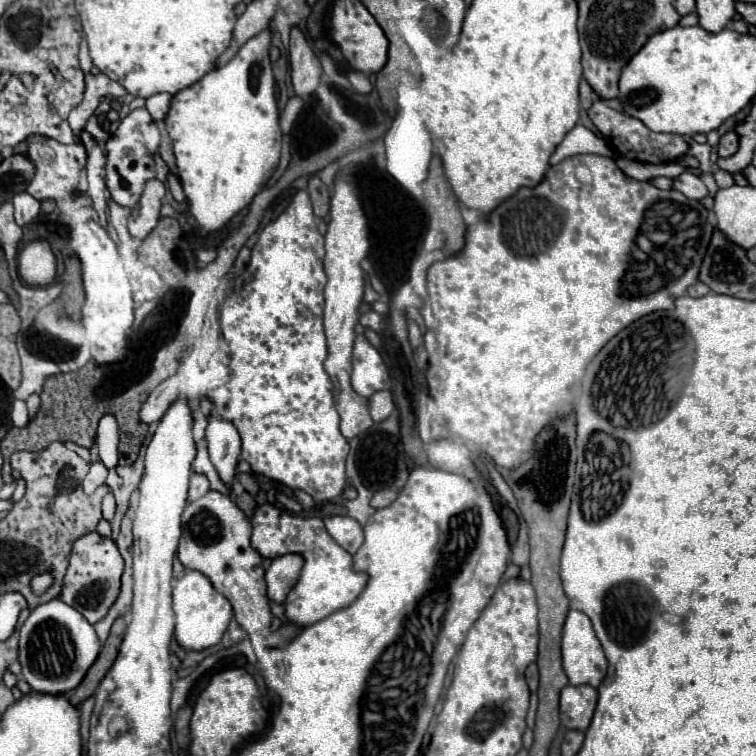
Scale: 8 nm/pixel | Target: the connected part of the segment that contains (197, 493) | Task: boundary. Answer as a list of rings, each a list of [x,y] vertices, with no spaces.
[[[194,473],[192,477],[190,477],[190,491],[188,491],[188,501],[192,503],[192,501],[196,501],[196,499],[200,499],[204,493],[208,493],[210,491],[210,485],[208,485],[208,479],[204,477],[204,475],[198,475],[198,473]]]

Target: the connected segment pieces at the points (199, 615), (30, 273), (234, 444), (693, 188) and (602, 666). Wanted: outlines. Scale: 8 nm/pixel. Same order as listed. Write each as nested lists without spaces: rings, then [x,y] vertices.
[[[186,571],[184,577],[180,577],[172,591],[174,599],[174,613],[176,613],[176,629],[174,637],[178,645],[186,651],[202,651],[212,645],[218,645],[224,631],[228,629],[228,623],[232,619],[232,605],[224,595],[220,595],[206,575],[200,571]]]
[[[32,241],[18,257],[18,271],[28,285],[48,285],[56,277],[56,257],[48,243]]]
[[[208,415],[208,427],[206,427],[206,439],[204,438],[204,441],[208,441],[208,449],[206,442],[206,451],[210,453],[212,463],[216,465],[216,471],[220,473],[222,481],[224,481],[226,485],[230,485],[232,479],[234,479],[234,471],[236,471],[235,478],[238,477],[239,473],[242,473],[236,468],[238,457],[240,457],[240,445],[242,445],[236,427],[234,427],[230,421],[222,421],[222,419],[214,417],[214,415]]]
[[[686,171],[686,173],[682,173],[680,177],[674,179],[674,189],[684,193],[688,199],[696,199],[696,201],[700,201],[700,199],[704,199],[708,195],[708,189],[700,181],[700,177],[690,173],[690,171]]]
[[[568,611],[562,631],[562,665],[572,685],[598,687],[606,675],[606,655],[592,629],[592,621],[582,611]]]

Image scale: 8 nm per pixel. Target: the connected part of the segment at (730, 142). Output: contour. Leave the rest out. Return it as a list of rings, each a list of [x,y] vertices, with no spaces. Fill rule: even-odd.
[[[734,131],[722,135],[720,145],[718,145],[718,155],[720,157],[732,157],[738,151],[738,135]]]

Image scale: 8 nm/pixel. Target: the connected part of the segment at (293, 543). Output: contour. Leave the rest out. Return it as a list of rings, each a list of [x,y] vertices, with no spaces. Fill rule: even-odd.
[[[260,505],[252,517],[252,547],[262,557],[280,557],[286,553],[302,553],[306,563],[298,583],[286,597],[286,617],[296,625],[312,625],[330,613],[348,607],[364,589],[368,575],[352,569],[352,555],[344,551],[328,535],[320,517],[296,517],[272,505]]]

